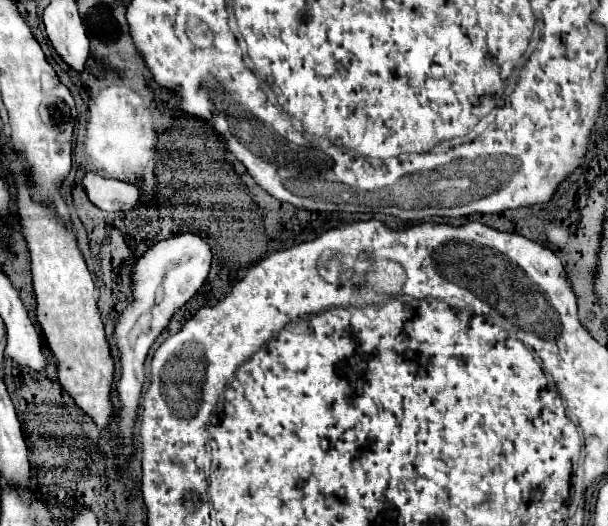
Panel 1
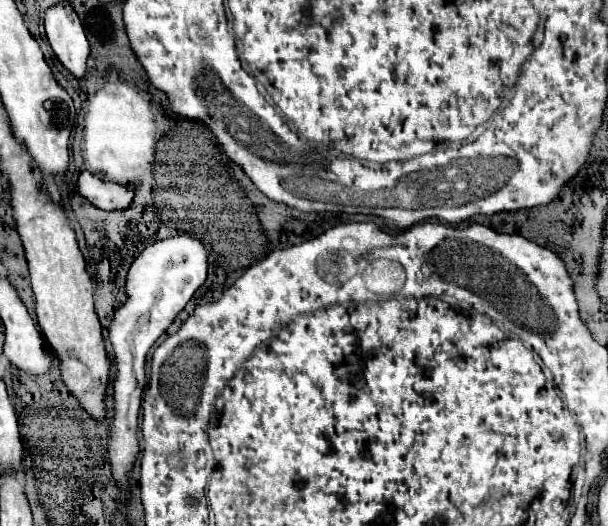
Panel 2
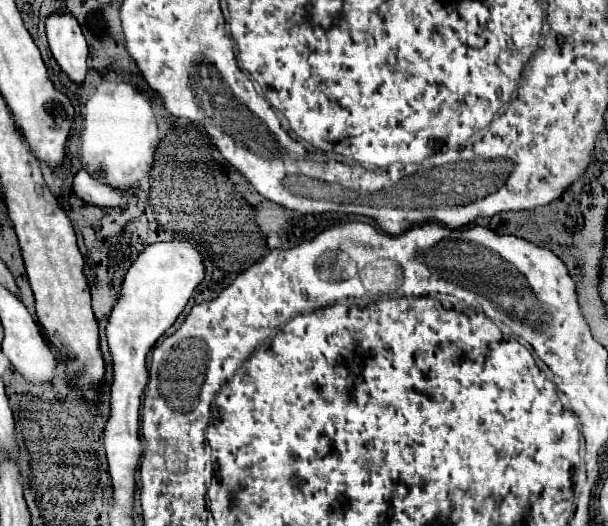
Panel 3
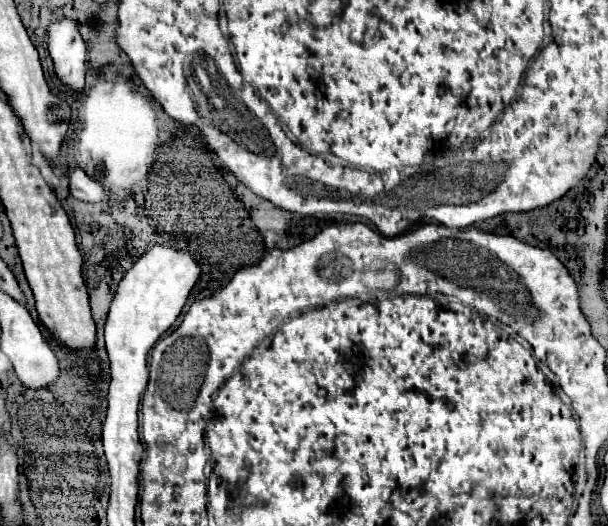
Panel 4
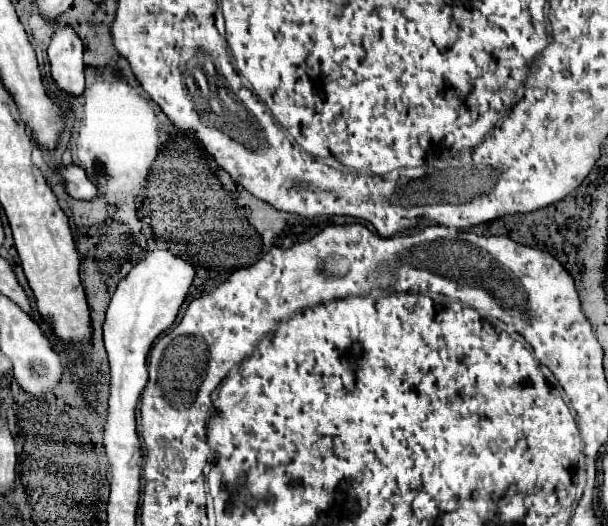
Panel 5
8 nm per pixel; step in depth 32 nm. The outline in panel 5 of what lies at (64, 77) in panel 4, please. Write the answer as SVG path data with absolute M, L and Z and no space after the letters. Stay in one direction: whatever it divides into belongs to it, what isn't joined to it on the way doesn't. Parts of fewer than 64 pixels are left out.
M70 24L54 26L48 46L52 78L66 94L80 96L84 92L84 44Z

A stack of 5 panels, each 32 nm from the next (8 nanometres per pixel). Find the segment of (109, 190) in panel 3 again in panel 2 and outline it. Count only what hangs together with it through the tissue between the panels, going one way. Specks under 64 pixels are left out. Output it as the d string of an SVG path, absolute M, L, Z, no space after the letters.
M82 172L78 178L78 192L100 210L126 210L134 202L134 188L100 180L92 172Z

